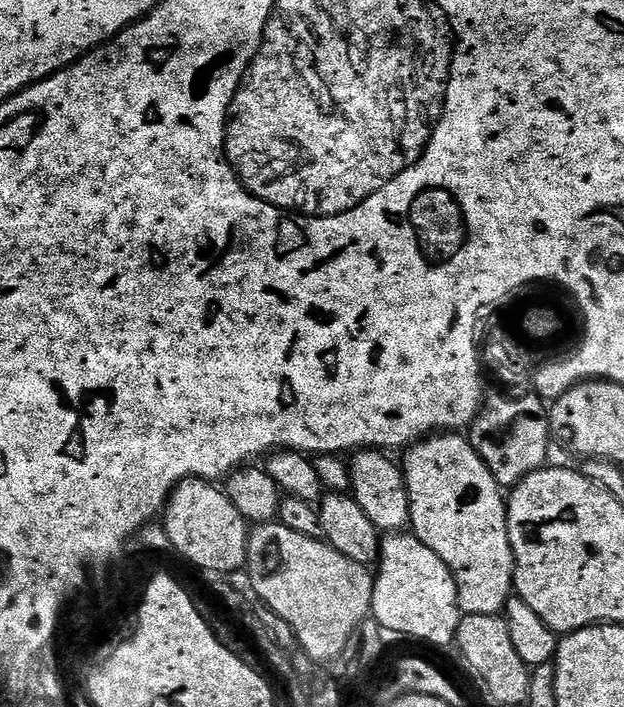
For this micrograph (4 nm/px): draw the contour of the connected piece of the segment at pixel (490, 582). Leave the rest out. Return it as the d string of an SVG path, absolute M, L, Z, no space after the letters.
M432 434L411 445L407 452L402 469L411 504L411 527L427 537L428 547L433 548L452 571L461 609L468 614L488 614L493 611L491 608L502 607L508 595L511 597L514 592L516 559L508 533L506 492L495 480L491 463L480 457L479 450L464 434Z

